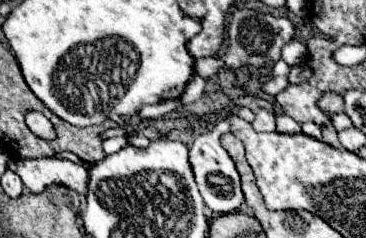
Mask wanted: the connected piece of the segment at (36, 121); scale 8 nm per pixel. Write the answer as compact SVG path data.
M28 111L25 122L32 133L41 139L52 140L56 137L54 126L40 111Z

